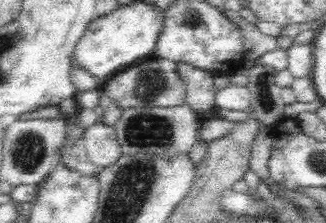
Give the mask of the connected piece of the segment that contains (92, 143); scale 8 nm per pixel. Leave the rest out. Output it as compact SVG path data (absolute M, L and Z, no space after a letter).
M103 122L94 123L84 129L83 143L87 156L95 168L109 166L122 155L114 128Z

